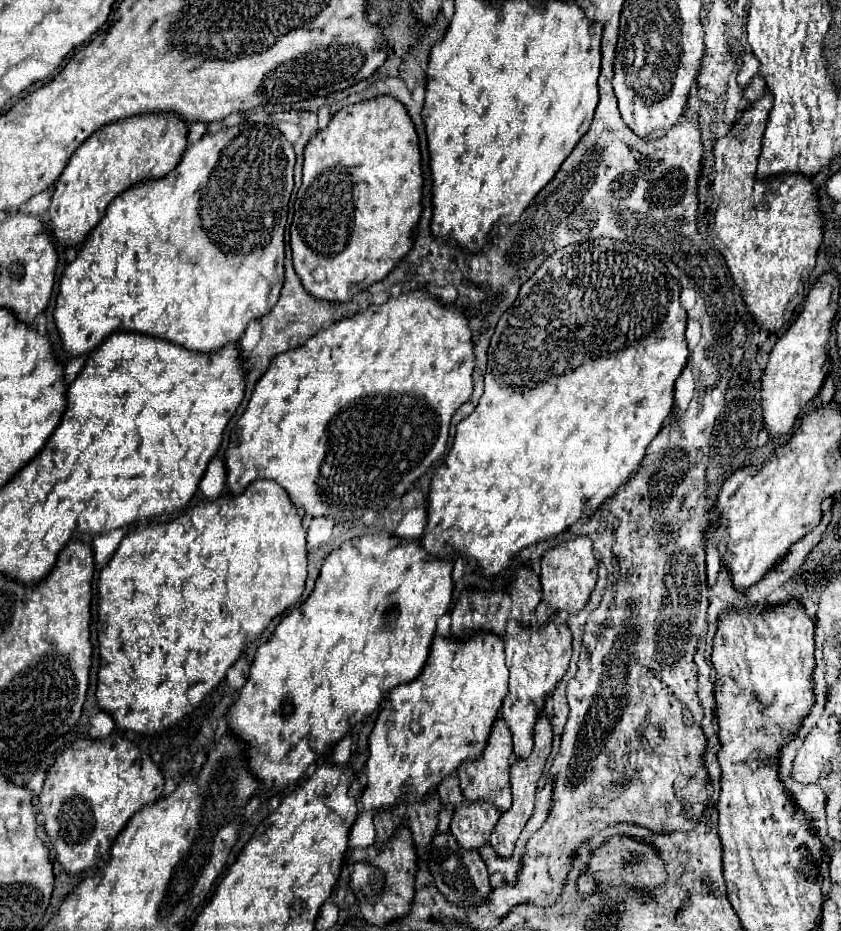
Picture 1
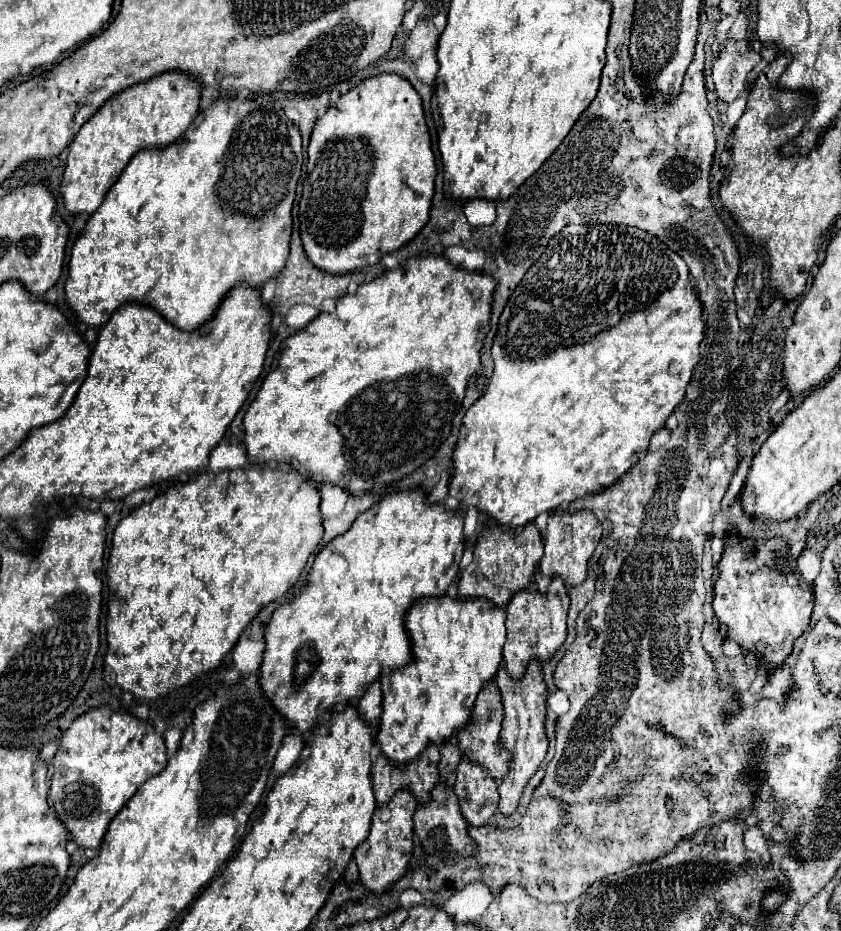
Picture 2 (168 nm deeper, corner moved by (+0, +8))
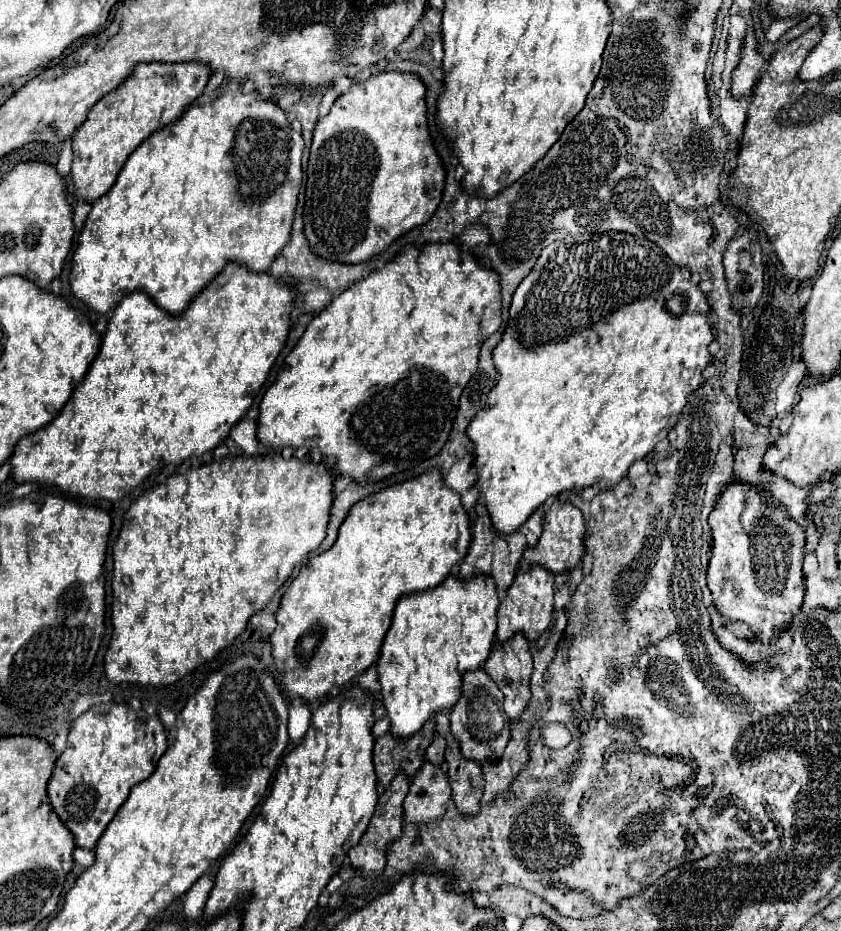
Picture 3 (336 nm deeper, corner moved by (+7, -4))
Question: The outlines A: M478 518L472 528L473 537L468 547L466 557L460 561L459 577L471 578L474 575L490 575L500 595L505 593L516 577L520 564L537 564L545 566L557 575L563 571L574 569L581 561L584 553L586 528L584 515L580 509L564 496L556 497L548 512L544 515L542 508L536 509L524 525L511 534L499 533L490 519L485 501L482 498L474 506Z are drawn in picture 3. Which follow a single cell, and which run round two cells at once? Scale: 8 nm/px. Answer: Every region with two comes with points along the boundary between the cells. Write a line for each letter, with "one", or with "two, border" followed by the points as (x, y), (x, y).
A: two, border (545, 515), (535, 544), (521, 556), (522, 563)

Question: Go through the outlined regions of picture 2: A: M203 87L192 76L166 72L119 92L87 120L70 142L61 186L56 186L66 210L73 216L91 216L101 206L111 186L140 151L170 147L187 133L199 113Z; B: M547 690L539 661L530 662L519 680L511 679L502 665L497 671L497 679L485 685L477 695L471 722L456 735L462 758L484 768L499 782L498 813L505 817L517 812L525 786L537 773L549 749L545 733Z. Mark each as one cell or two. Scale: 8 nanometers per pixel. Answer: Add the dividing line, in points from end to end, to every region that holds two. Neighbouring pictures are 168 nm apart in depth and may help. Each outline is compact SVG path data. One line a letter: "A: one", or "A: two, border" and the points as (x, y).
A: one
B: two, border (495, 681), (503, 706), (498, 743), (509, 752), (510, 758), (508, 769), (499, 782)

